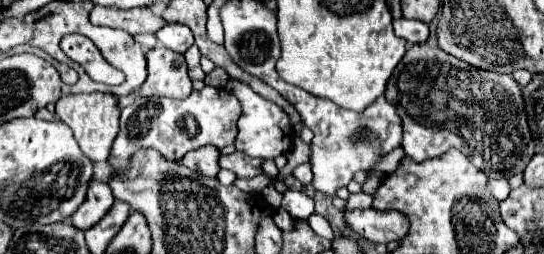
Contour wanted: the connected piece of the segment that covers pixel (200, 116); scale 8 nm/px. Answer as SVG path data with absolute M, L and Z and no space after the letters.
M207 85L201 91L191 91L187 99L137 95L133 105L121 109L121 129L109 157L111 169L113 173L127 171L131 157L139 149L157 149L161 155L165 155L167 161L179 161L185 153L203 145L215 145L219 149L225 145L233 145L240 115L241 104L235 99L235 95L227 95L227 91L221 87Z

